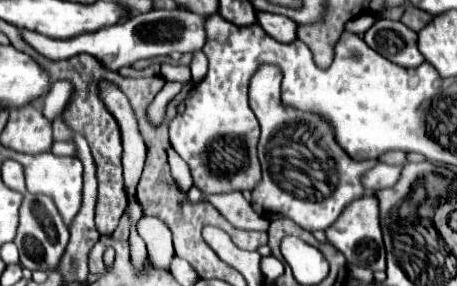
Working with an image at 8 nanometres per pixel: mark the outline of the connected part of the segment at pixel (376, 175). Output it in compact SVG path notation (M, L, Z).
M379 163L375 165L371 171L367 171L363 175L363 185L365 189L387 189L391 185L395 185L395 181L399 181L403 165L387 165L387 163Z

